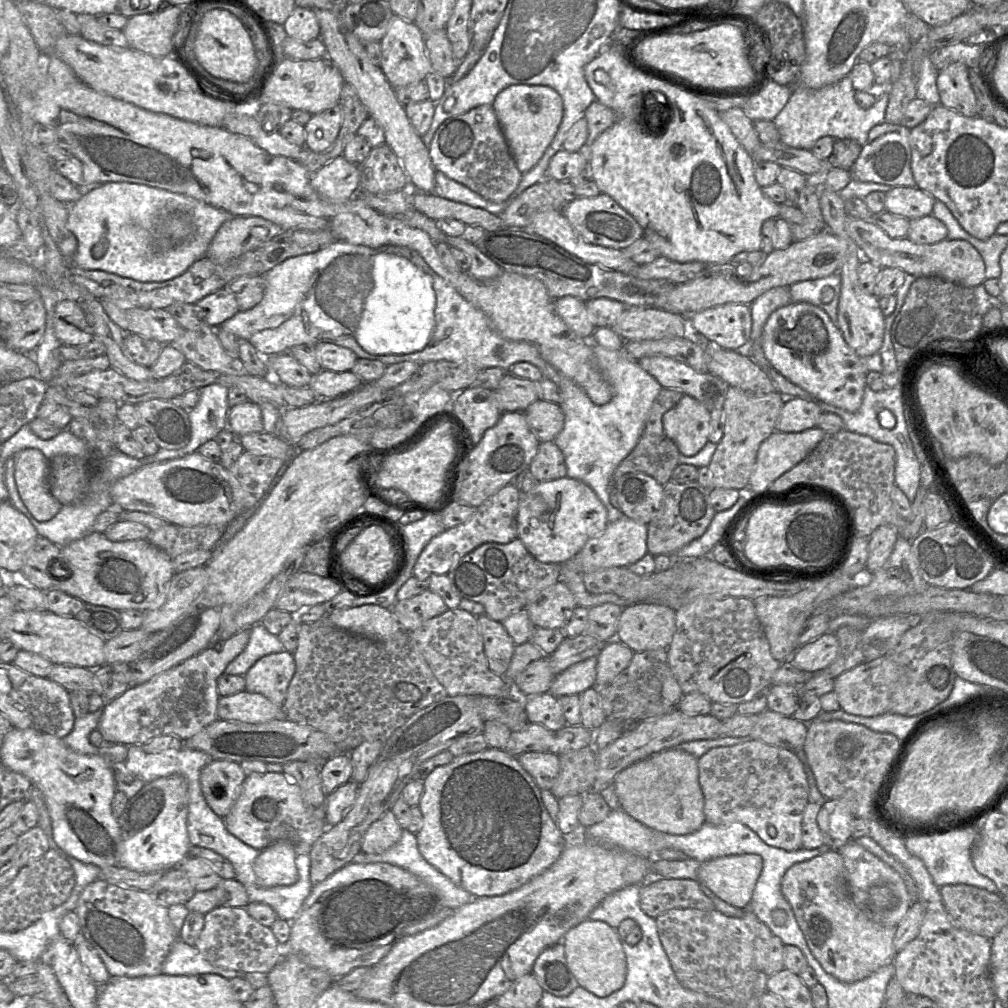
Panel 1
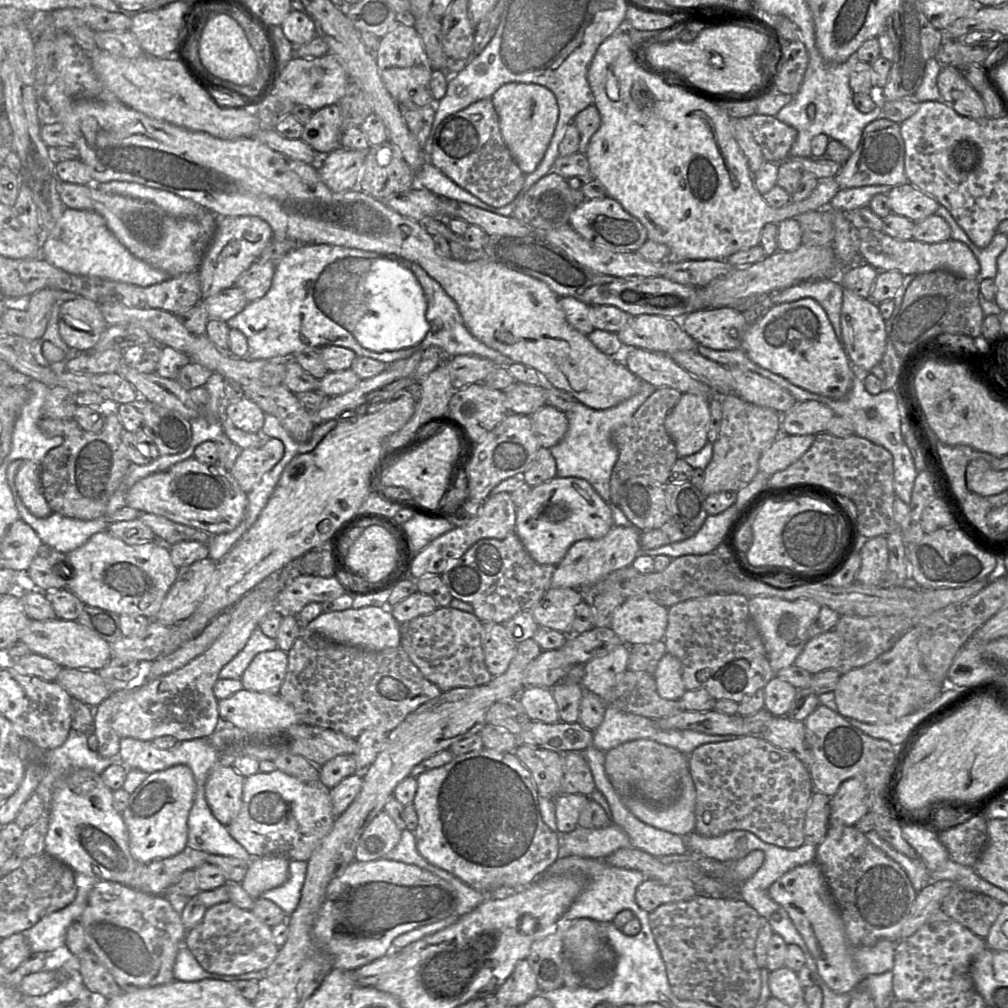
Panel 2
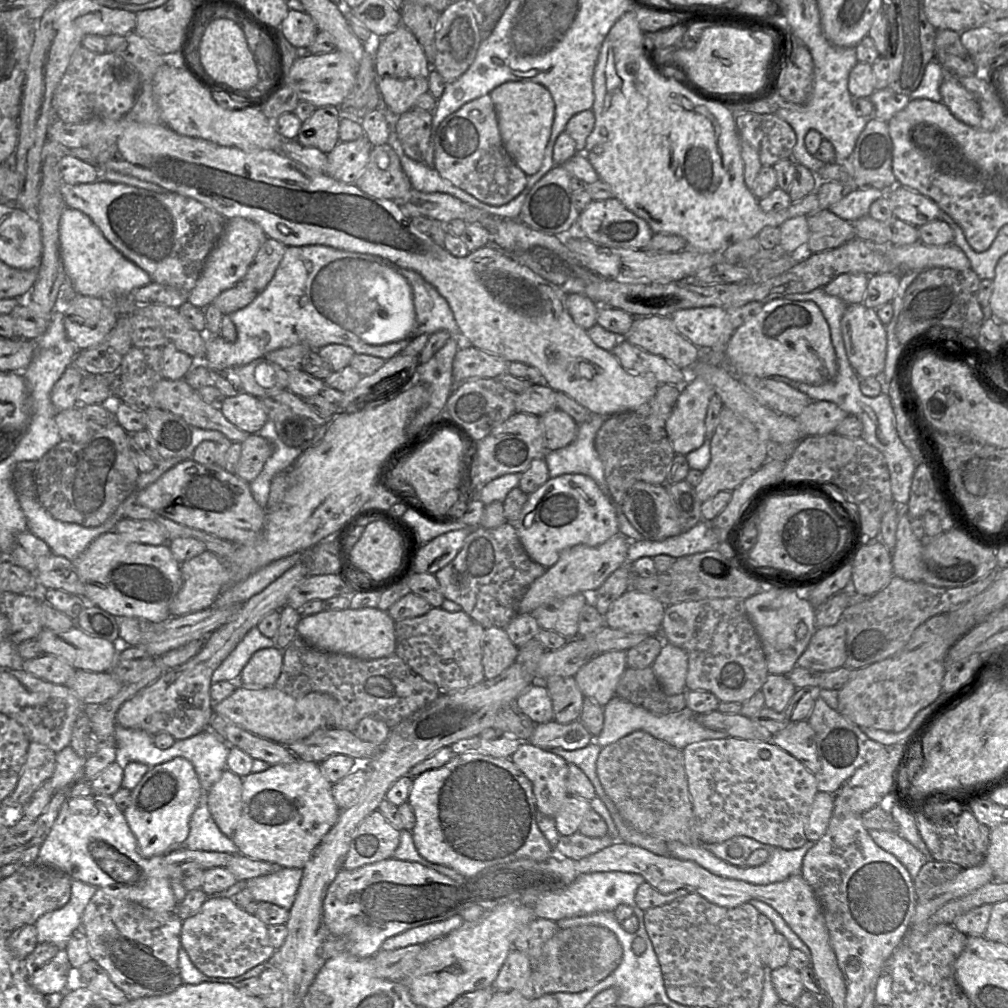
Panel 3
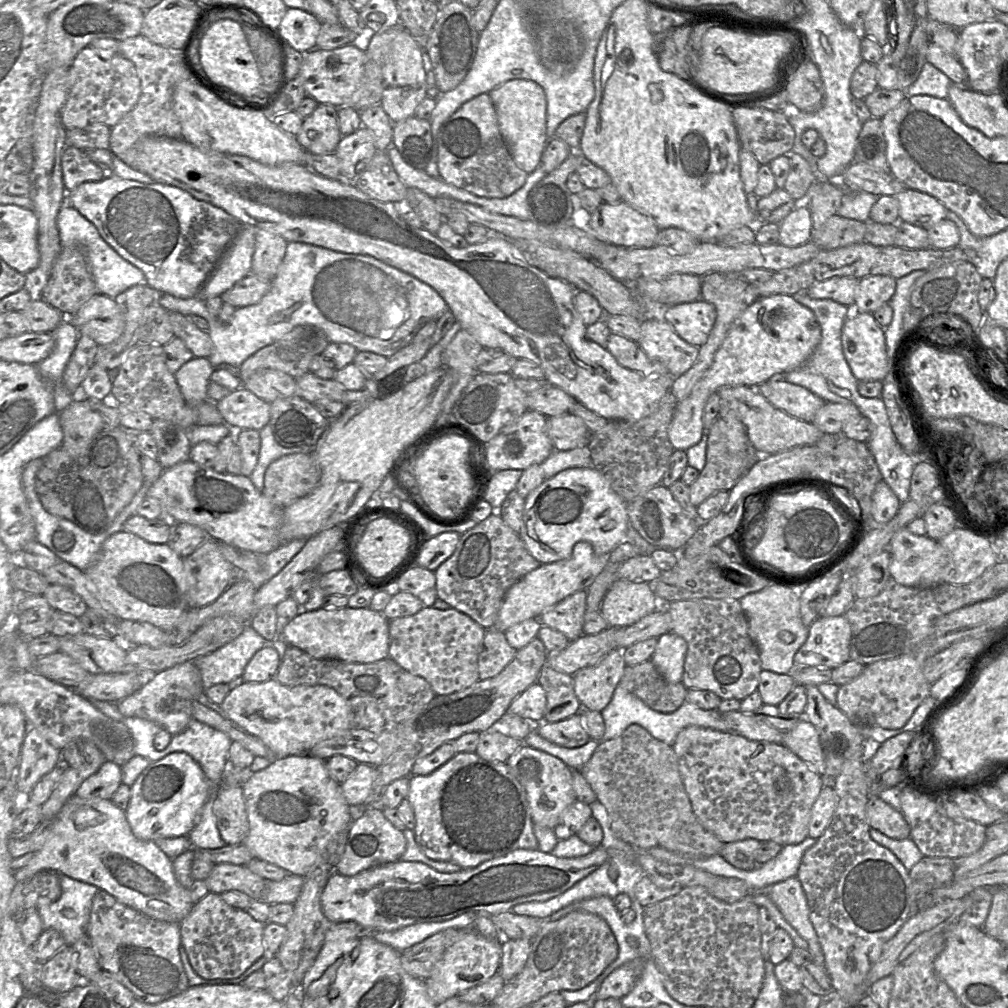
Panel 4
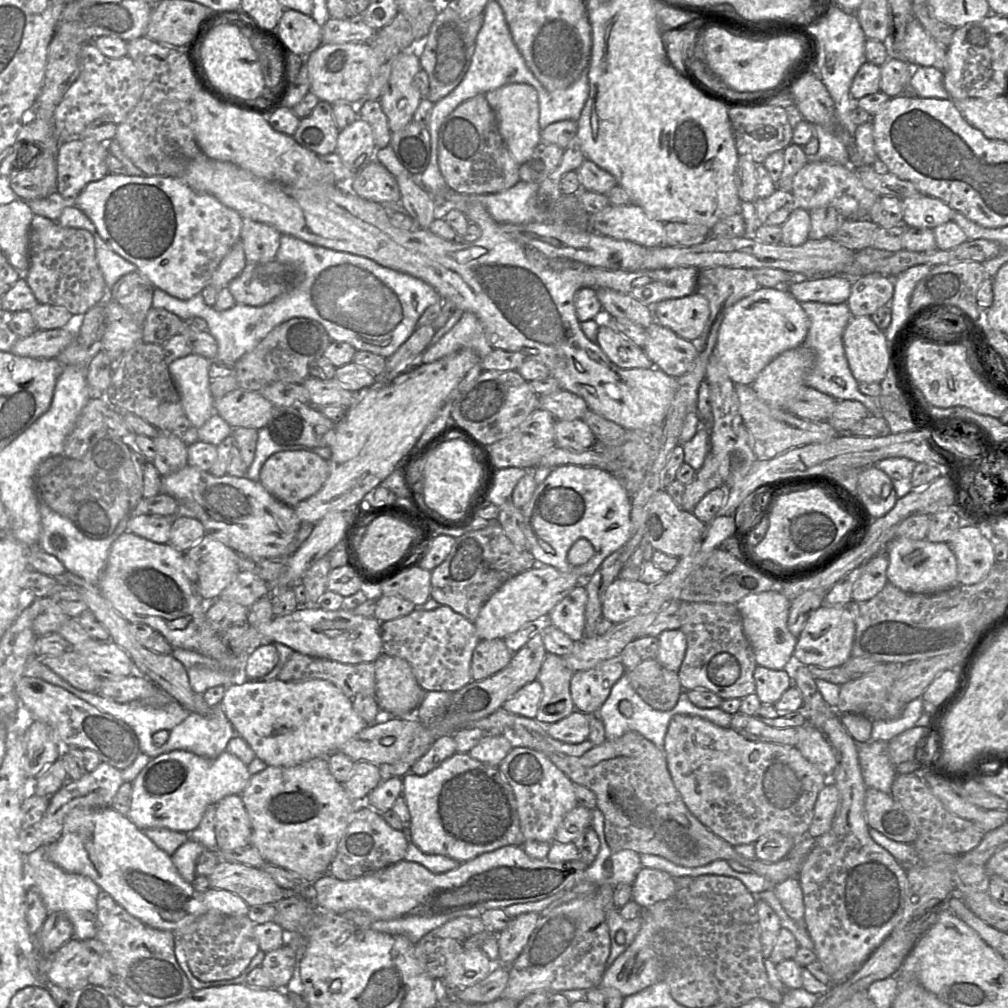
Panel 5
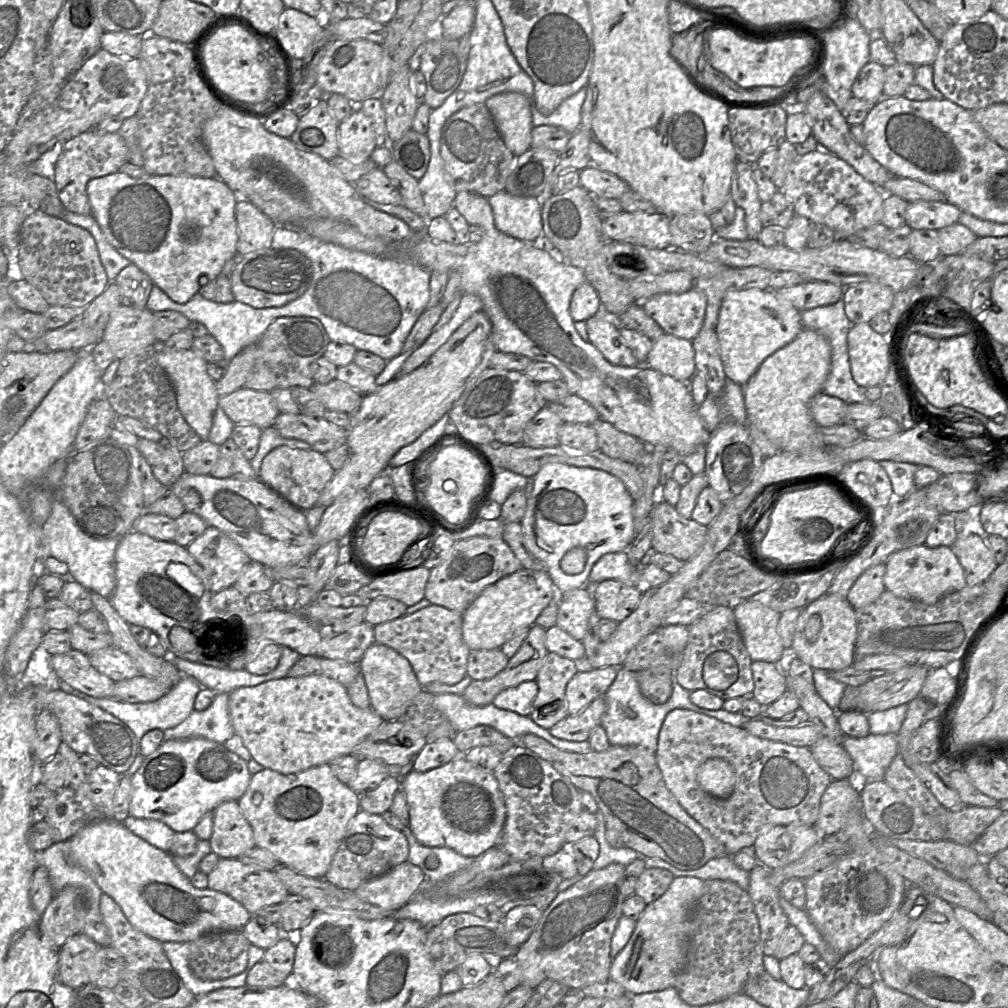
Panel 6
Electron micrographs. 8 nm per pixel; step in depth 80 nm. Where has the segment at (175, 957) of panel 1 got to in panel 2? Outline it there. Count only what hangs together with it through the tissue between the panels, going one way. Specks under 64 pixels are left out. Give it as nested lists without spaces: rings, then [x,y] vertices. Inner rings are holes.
[[[181,945],[174,964],[174,978],[184,982],[195,982],[203,979],[215,979],[225,982],[234,982],[238,980],[256,980],[264,976],[264,971],[254,971],[238,975],[221,975],[210,973],[204,970],[195,959],[190,950]]]

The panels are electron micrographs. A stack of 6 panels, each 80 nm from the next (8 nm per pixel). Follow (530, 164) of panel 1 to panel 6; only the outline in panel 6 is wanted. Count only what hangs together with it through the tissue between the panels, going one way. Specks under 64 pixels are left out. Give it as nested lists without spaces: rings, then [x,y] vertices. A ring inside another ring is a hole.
[[[503,92],[490,97],[485,104],[509,151],[518,157],[529,150],[534,127],[530,100],[520,93]]]

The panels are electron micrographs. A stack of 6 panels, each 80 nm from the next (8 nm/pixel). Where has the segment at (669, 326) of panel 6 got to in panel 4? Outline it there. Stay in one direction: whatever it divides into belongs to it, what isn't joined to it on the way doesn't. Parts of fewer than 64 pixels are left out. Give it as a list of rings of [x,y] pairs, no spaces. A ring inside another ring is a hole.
[[[702,298],[679,303],[656,312],[686,342],[700,347],[706,343],[716,320],[715,307]]]

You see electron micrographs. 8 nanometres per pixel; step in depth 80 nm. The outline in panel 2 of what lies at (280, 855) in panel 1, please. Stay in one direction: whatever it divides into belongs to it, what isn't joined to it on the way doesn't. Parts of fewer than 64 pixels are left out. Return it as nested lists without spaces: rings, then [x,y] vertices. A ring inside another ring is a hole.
[[[282,856],[253,857],[241,885],[253,899],[283,885],[289,877],[289,860]]]

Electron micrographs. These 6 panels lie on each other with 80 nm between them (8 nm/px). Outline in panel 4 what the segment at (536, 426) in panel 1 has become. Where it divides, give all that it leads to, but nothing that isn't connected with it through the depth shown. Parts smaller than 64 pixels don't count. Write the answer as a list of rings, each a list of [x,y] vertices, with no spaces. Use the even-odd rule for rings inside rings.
[[[571,413],[548,417],[547,433],[556,451],[588,446],[592,434],[584,421]]]

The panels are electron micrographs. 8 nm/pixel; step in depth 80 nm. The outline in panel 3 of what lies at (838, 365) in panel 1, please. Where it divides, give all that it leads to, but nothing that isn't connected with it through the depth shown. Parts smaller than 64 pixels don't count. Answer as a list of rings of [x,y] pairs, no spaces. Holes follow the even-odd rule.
[[[778,298],[764,303],[757,314],[735,329],[724,353],[727,367],[736,376],[783,376],[817,386],[837,375],[836,354],[828,323],[812,301]]]

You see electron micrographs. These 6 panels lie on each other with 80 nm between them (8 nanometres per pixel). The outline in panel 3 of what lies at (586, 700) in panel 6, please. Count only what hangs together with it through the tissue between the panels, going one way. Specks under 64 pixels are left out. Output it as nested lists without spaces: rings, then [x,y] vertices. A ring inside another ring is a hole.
[[[608,651],[594,656],[578,670],[574,679],[585,698],[604,707],[615,696],[626,668],[626,651]]]

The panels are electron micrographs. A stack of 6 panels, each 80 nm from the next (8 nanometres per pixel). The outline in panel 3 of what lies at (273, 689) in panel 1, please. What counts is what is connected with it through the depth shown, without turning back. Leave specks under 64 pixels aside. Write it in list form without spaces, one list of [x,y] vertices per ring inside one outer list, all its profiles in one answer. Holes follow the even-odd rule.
[[[269,647],[257,650],[243,668],[237,683],[250,688],[274,686],[281,673],[283,650]]]

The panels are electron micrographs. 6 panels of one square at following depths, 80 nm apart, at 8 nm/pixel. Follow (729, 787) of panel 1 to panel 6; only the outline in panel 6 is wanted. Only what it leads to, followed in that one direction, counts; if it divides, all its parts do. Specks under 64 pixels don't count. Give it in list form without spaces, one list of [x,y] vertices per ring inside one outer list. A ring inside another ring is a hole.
[[[674,709],[666,715],[659,731],[655,755],[666,787],[685,811],[724,845],[727,856],[733,856],[742,849],[750,849],[758,835],[771,826],[814,826],[822,795],[833,780],[817,763],[808,747],[759,738],[743,727],[735,727],[688,709]],[[711,758],[723,758],[734,769],[736,785],[728,798],[711,796],[697,781],[697,769]]]

